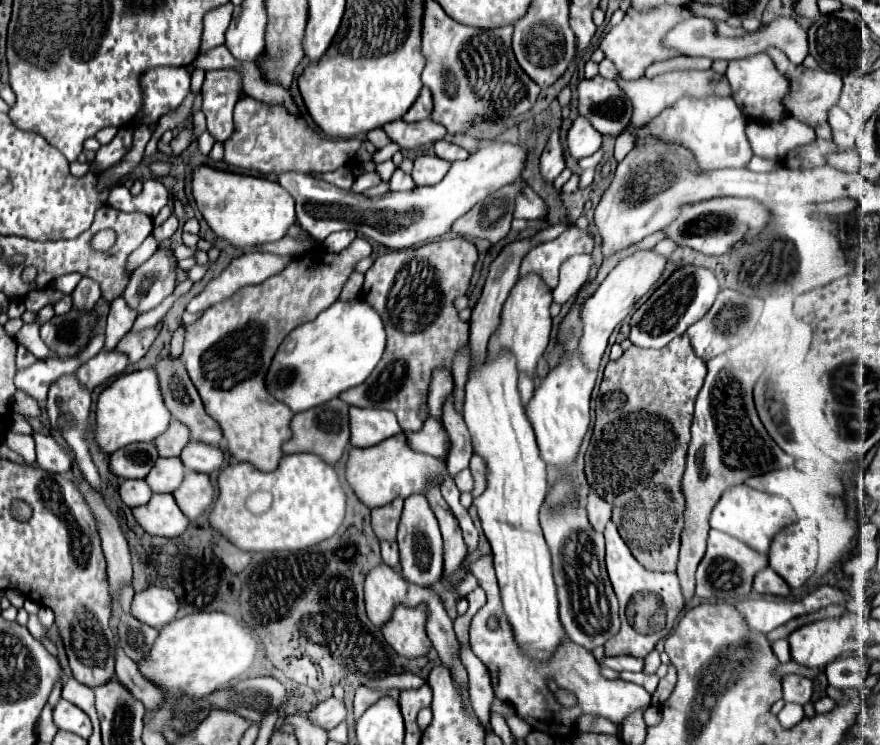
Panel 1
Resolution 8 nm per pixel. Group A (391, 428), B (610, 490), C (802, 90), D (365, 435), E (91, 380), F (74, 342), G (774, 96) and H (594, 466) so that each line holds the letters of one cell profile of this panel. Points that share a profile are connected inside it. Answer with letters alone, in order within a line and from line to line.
A D
B H
C
E
F
G

